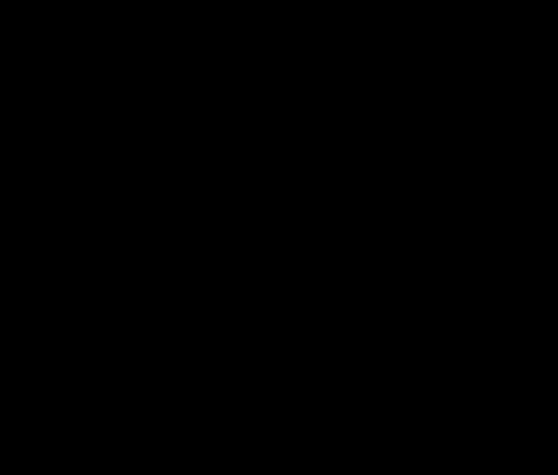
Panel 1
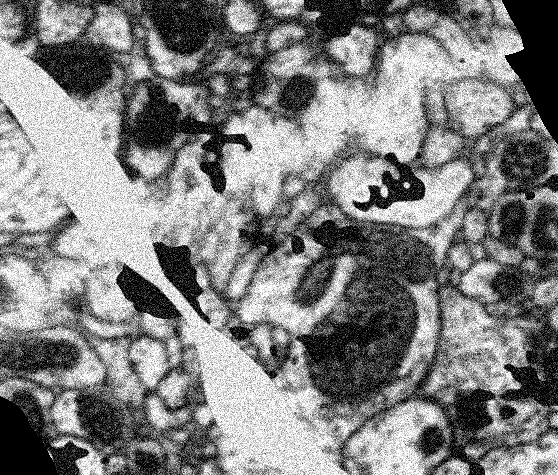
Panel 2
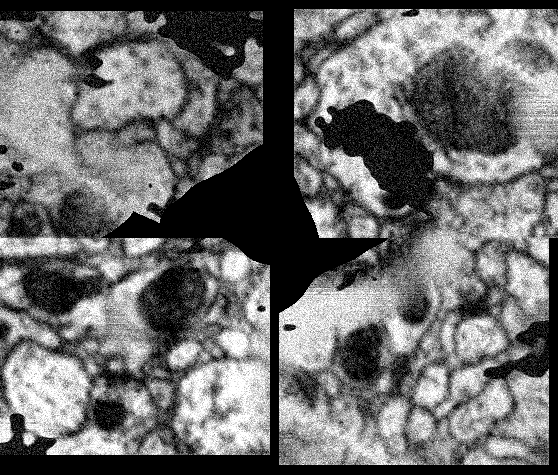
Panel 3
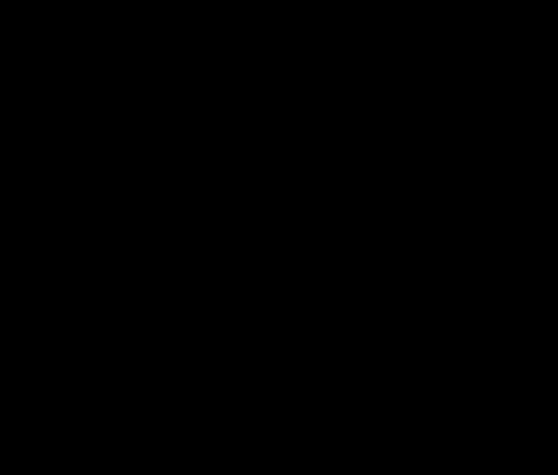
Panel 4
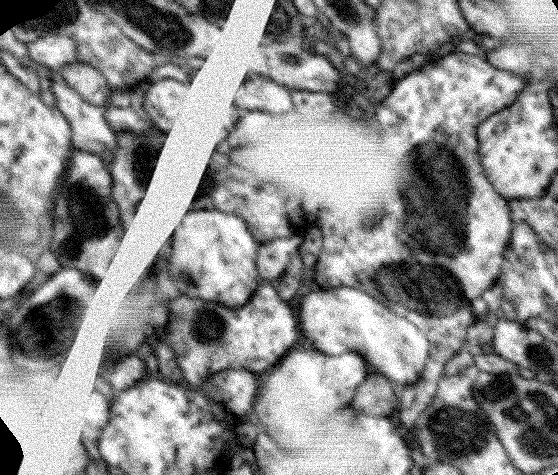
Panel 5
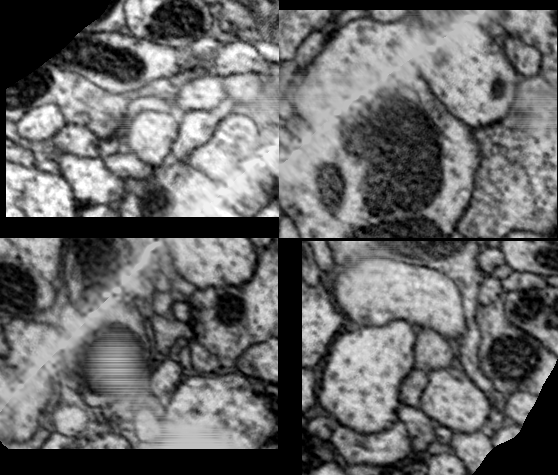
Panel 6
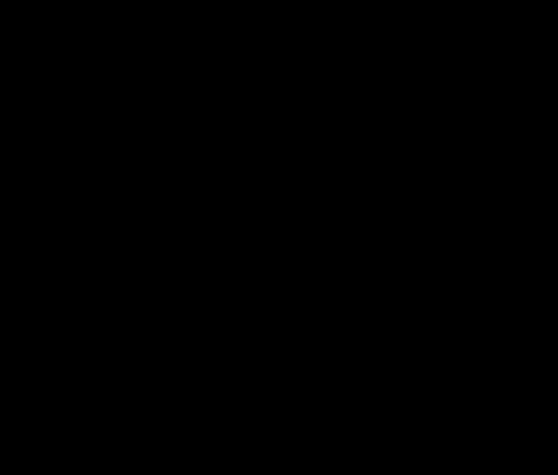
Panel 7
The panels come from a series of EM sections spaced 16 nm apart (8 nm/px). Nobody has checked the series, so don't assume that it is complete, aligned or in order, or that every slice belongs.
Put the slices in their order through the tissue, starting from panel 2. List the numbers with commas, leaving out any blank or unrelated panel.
2, 3, 6, 5

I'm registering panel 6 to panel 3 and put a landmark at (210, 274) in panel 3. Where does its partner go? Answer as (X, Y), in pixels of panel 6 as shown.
(82, 397)

